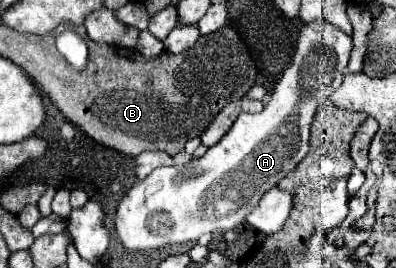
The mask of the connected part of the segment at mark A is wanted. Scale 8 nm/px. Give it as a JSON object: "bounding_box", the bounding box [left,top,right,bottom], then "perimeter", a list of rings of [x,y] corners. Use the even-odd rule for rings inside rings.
{"bounding_box":[114,17,352,251],"perimeter":[[[324,17],[304,25],[296,41],[296,53],[290,67],[284,69],[280,81],[274,87],[270,103],[260,113],[240,113],[234,121],[234,127],[230,127],[230,131],[212,149],[208,149],[204,157],[192,159],[186,165],[160,167],[126,191],[114,213],[114,227],[118,231],[120,243],[132,251],[160,249],[174,243],[198,241],[204,233],[214,233],[216,229],[226,231],[240,225],[252,207],[256,207],[256,203],[262,199],[262,195],[278,185],[278,181],[306,157],[310,147],[310,123],[322,99],[328,99],[336,85],[342,83],[350,51],[352,37],[330,25]]]}

